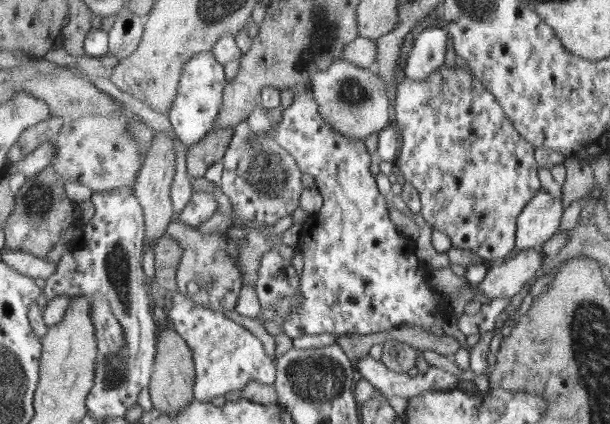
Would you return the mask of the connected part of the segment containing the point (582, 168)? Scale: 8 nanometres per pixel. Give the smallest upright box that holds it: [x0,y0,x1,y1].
[559,157,593,208]

